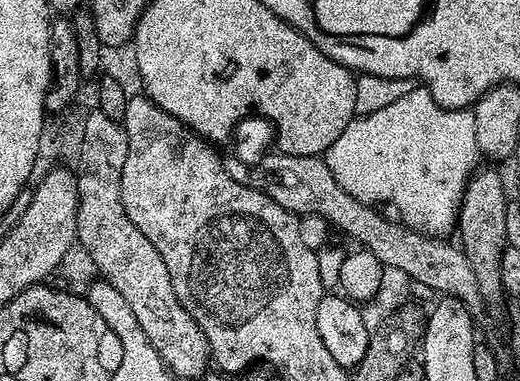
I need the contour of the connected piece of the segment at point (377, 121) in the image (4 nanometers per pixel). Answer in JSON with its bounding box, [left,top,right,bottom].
[324,85,479,237]

